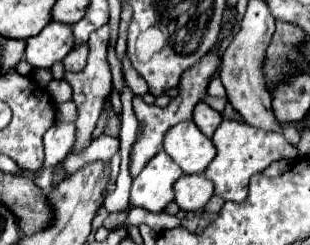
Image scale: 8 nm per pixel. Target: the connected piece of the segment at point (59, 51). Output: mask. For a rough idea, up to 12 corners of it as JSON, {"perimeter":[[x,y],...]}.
{"perimeter":[[49,22],[25,40],[25,60],[51,68],[71,52],[69,24]]}

